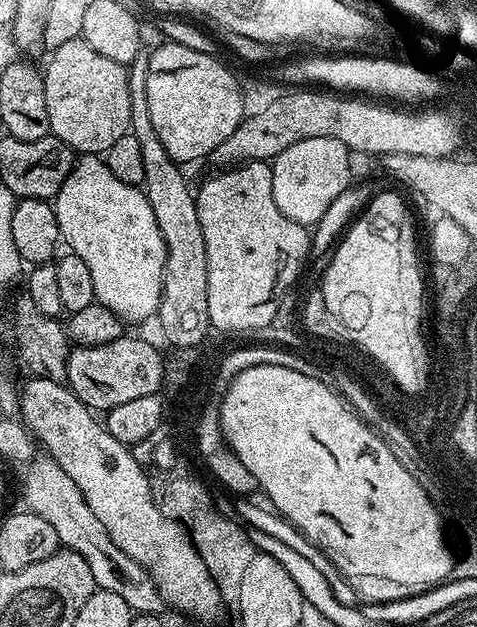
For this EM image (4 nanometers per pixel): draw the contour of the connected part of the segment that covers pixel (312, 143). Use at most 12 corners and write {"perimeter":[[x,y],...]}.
{"perimeter":[[297,140],[270,163],[273,200],[314,228],[352,185],[341,140]]}

